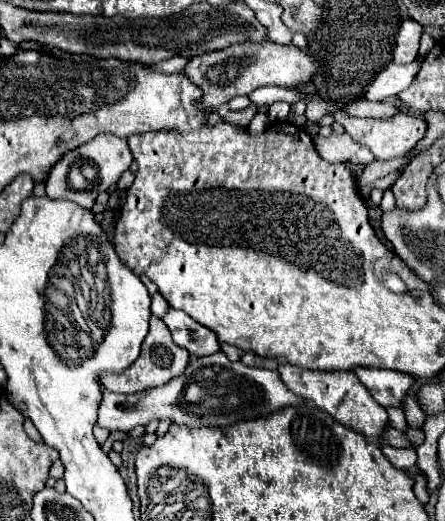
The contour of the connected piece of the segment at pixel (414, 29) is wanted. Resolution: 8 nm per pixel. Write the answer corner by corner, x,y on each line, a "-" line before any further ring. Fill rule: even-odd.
404,19
396,37
396,49
392,53
394,63
412,63
418,55
422,25
414,19

